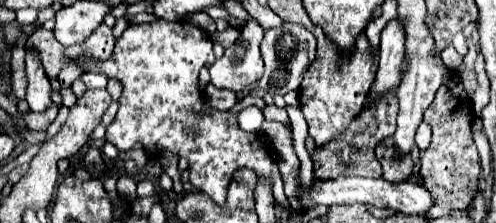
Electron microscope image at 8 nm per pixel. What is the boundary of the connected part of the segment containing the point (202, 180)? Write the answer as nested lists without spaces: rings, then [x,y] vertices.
[[[158,19],[152,23],[140,23],[140,25],[126,27],[124,33],[116,39],[112,57],[106,61],[92,59],[92,55],[80,55],[76,59],[68,57],[64,47],[56,41],[54,33],[44,31],[44,29],[38,29],[34,35],[28,37],[26,51],[36,51],[36,55],[40,55],[40,63],[42,63],[48,79],[58,79],[58,73],[70,63],[76,67],[82,67],[84,71],[104,73],[112,79],[118,79],[122,83],[124,91],[122,91],[122,97],[118,101],[120,109],[116,113],[116,119],[106,127],[106,141],[112,143],[118,151],[130,151],[134,145],[142,145],[148,155],[174,153],[178,157],[186,157],[190,183],[198,191],[208,193],[216,205],[224,205],[224,199],[228,195],[228,183],[232,183],[232,175],[238,169],[248,167],[256,173],[258,179],[268,179],[272,183],[272,167],[276,165],[276,159],[274,159],[274,153],[270,149],[268,139],[262,133],[240,131],[240,127],[236,123],[238,113],[218,111],[206,103],[204,91],[200,89],[200,83],[198,83],[198,75],[206,63],[216,59],[212,45],[214,45],[212,37],[206,31],[194,27],[186,21],[168,23],[168,21]]]

